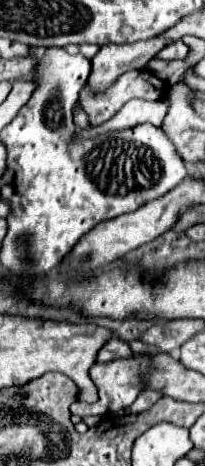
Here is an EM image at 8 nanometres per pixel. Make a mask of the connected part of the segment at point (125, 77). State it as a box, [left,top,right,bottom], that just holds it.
[80,68,166,126]

